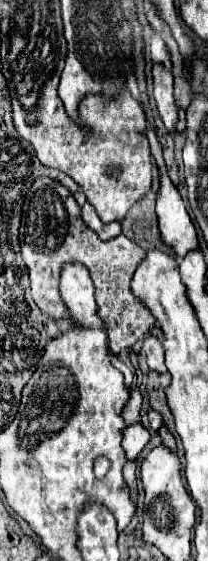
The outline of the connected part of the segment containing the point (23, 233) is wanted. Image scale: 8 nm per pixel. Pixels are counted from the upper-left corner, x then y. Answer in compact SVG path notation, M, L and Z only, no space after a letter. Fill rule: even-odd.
M38 178L26 200L24 200L24 216L20 224L20 248L24 264L30 272L32 282L32 298L38 308L54 320L68 320L68 308L58 292L60 270L64 264L84 264L90 272L90 278L96 286L96 306L98 316L106 324L110 348L118 356L120 352L130 350L138 340L156 328L156 320L152 312L138 304L130 292L130 280L138 260L142 260L144 250L126 238L124 234L112 238L110 242L102 242L80 218L80 206L68 188L50 178Z

